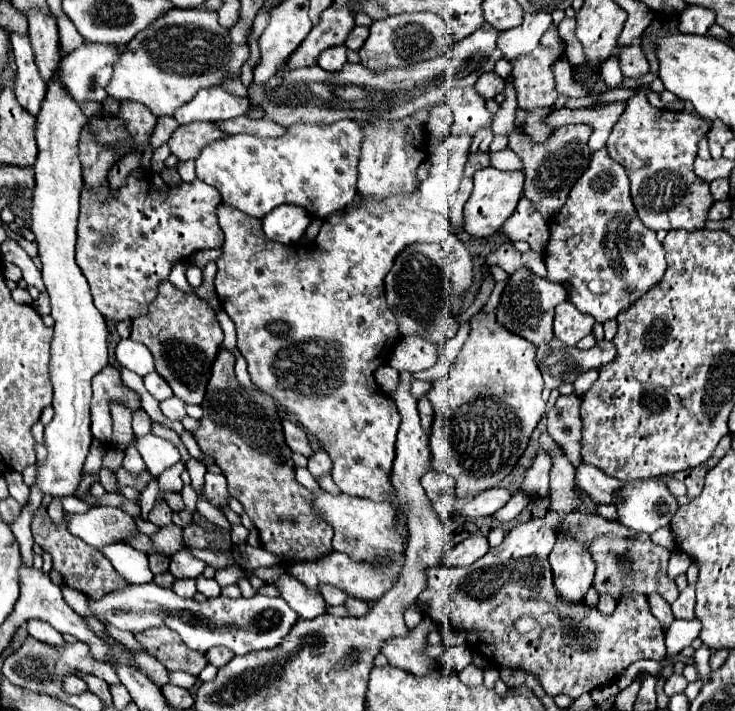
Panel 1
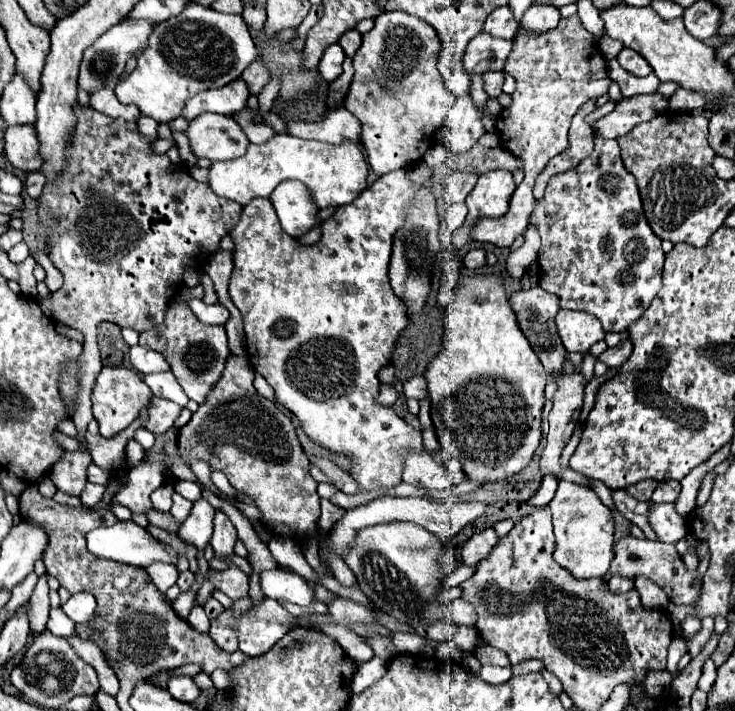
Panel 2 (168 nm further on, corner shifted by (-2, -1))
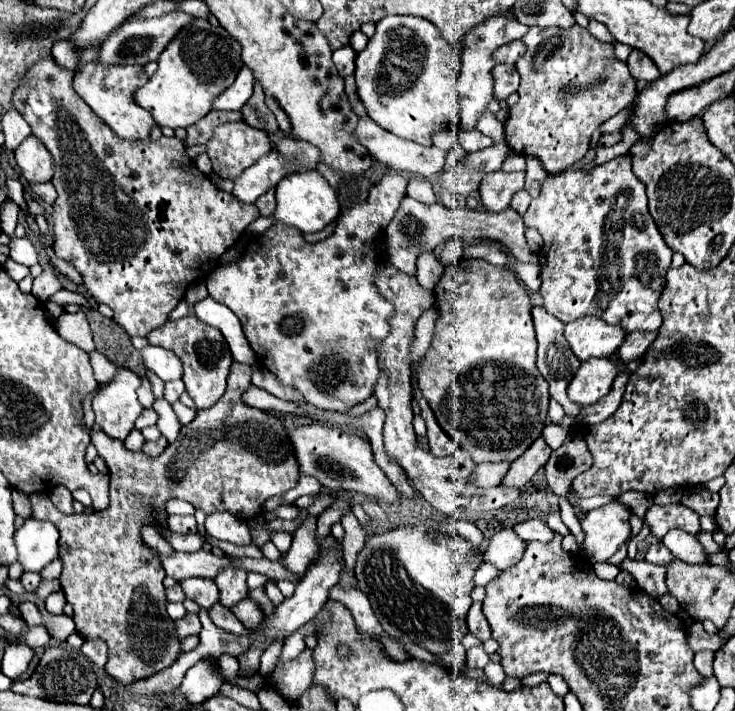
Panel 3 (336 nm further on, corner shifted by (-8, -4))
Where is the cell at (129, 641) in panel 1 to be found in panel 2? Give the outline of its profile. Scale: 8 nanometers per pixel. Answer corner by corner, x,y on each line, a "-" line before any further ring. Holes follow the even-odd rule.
76,593
62,605
62,609
74,623
88,623
94,615
96,601
90,593

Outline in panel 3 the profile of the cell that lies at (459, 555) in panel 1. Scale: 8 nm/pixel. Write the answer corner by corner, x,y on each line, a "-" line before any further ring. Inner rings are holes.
510,528
498,530
484,552
484,562
494,564
498,570
506,570
516,564
524,552
524,540
520,540

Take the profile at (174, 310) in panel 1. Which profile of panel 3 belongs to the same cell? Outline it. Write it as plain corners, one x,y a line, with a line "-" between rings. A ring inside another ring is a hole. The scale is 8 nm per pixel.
190,314
180,320
168,320
168,324
164,324
164,328
152,330
148,334
148,342
152,346
172,350
182,360
182,364
184,364
182,380
186,384
186,392
190,394
190,398
196,402
196,406
200,410
214,406
222,398
222,394
226,392
226,378
230,372
230,364
234,360
232,360
226,340
218,328
212,328
212,326
200,322
194,314

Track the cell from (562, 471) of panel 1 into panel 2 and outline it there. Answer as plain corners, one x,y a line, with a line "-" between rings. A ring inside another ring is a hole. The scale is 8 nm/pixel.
568,481
558,483
558,491
548,507
556,535
554,559
574,577
604,577
614,559
614,517
610,509
594,491

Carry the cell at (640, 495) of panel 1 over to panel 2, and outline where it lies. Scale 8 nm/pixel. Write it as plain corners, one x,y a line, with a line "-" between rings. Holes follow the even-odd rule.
652,503
650,525
662,543
678,543
688,533
684,519
676,513
674,503

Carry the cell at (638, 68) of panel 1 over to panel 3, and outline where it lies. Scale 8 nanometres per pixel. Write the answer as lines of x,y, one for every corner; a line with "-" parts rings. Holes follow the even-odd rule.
632,50
626,64
628,64
630,74
634,76
634,80
638,80
640,84
650,84
650,82
660,78
660,72
658,72
656,64
652,64
652,60
640,50

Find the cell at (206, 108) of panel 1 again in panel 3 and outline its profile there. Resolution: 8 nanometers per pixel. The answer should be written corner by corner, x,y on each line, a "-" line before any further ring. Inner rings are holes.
244,66
236,78
236,82
224,90
214,102
212,110
242,110
242,106
250,100
252,96
252,86
254,86
254,76
252,72

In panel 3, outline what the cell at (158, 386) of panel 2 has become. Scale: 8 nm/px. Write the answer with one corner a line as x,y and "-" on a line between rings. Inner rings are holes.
170,380
170,382
166,382
164,398
166,398
170,404
174,404
176,400
180,400
182,392
184,392
184,382
182,382
182,380

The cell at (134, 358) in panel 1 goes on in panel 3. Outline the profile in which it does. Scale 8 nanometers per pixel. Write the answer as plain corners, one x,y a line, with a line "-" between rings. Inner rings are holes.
146,346
140,350
142,362
148,370
152,370
160,380
176,380
182,376
182,364
180,358
174,356
174,352
162,350
160,346

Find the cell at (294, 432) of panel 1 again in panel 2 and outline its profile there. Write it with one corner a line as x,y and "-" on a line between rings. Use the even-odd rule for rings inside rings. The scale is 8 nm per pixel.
312,457
312,463
314,463
316,467
320,467
322,473
326,473
342,493
346,493
346,495
356,495
356,493
360,491
360,489
358,489
358,483
356,483
346,471
342,471
340,467
336,467
332,461
320,459
320,457

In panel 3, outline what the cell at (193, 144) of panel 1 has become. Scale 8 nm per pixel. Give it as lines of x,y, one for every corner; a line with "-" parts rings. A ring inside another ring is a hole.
226,122
214,128
206,148
214,172
232,180
260,160
260,156
264,156
272,144
266,132
256,130
246,122

